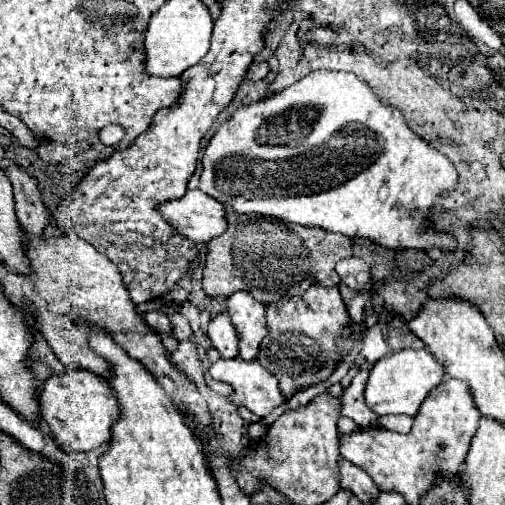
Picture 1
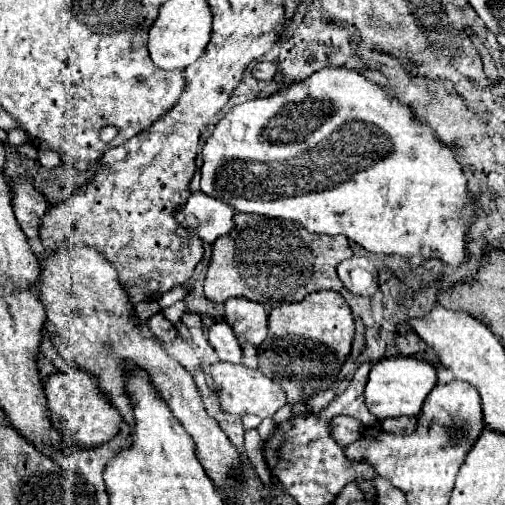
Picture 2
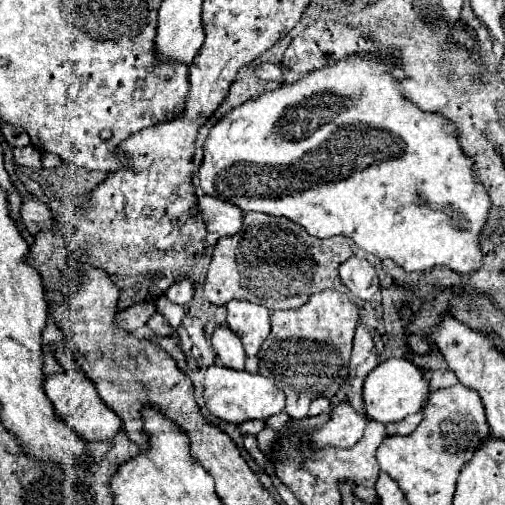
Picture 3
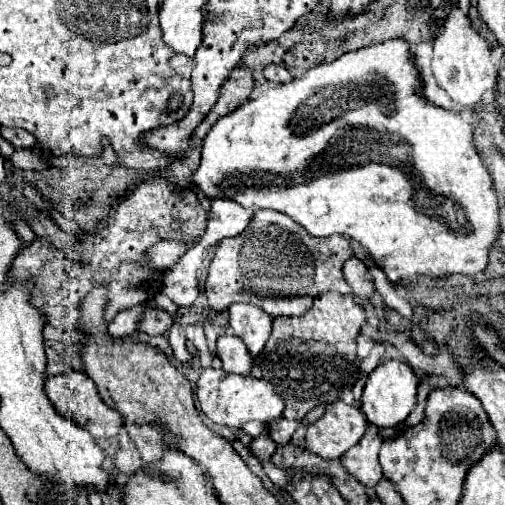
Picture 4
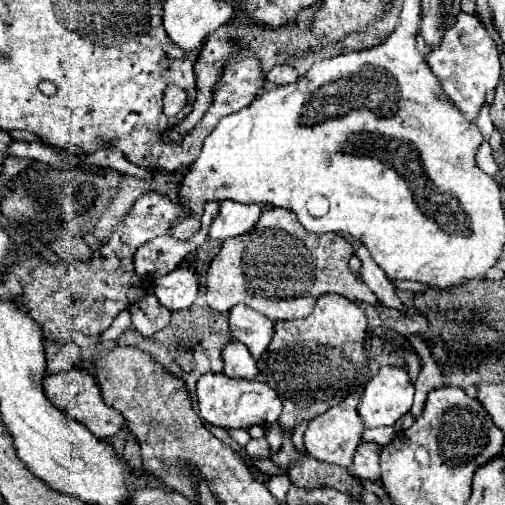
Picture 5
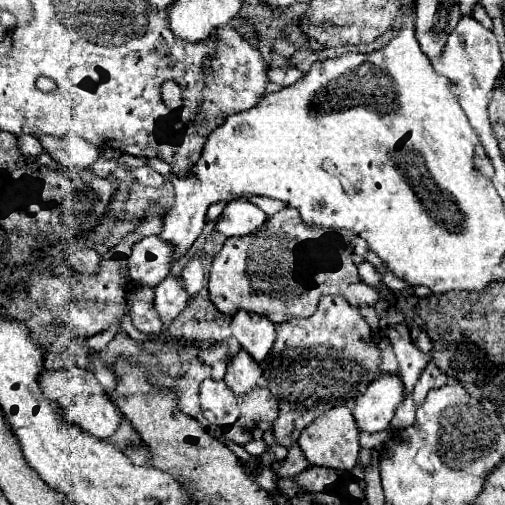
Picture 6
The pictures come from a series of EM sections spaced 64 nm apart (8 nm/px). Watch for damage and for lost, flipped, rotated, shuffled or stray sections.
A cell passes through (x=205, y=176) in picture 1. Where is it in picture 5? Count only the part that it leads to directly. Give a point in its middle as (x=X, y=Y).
(x=362, y=147)

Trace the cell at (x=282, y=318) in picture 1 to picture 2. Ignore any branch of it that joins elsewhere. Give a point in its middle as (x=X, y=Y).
(x=308, y=343)

